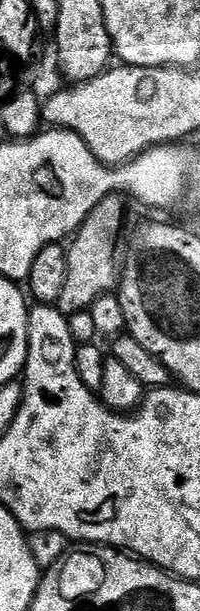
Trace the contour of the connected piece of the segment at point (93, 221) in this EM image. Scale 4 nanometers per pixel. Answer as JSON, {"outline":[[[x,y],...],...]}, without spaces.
{"outline":[[[119,195],[104,197],[103,202],[89,214],[70,238],[67,258],[69,275],[65,275],[65,291],[57,307],[65,314],[82,313],[90,310],[99,297],[108,296],[121,280],[121,261],[115,258],[115,240],[123,229],[123,201]]]}

